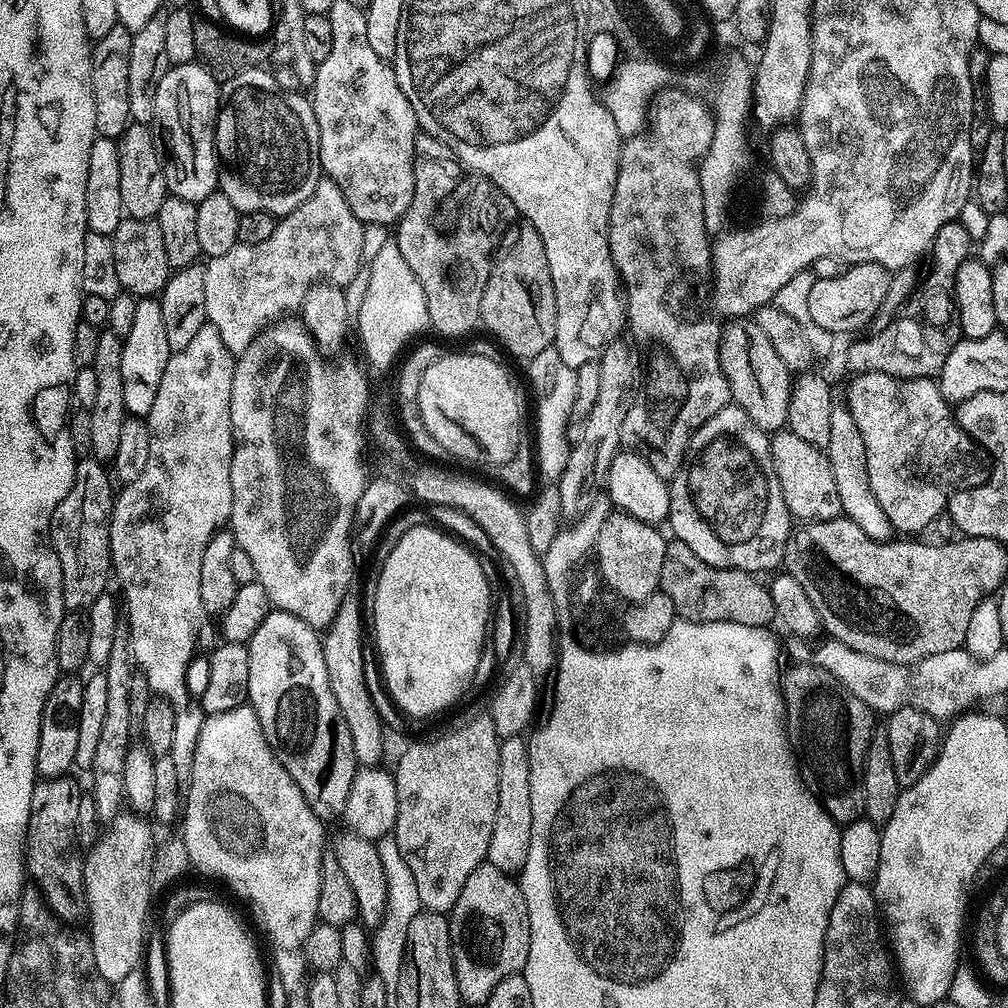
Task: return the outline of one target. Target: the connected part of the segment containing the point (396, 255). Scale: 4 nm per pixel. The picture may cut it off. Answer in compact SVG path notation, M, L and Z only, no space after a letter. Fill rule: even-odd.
M395 238L382 242L376 257L367 261L366 271L366 298L362 298L362 306L354 313L354 328L360 331L360 344L369 364L367 367L384 372L401 359L402 353L416 340L414 338L419 332L429 331L426 294L422 294L422 282L414 278L414 270L410 270L406 258L402 258L402 250L398 250Z

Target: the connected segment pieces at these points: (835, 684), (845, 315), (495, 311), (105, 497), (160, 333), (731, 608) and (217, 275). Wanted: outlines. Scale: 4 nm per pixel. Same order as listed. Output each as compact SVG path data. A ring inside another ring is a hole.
M796 662L792 669L785 671L782 676L782 691L784 693L784 722L788 730L788 740L792 744L792 755L796 757L801 769L808 768L807 775L810 784L818 793L818 799L824 805L826 814L835 824L845 826L861 819L864 810L864 759L872 741L874 713L866 706L834 674L822 670L815 662Z
M853 264L845 267L838 278L815 279L809 298L810 315L822 330L835 334L868 328L886 297L889 277L889 269L881 264Z
M532 224L521 225L516 241L492 261L486 290L482 290L480 324L510 355L521 356L521 361L527 362L542 354L542 350L553 347L556 303L542 238L538 238L538 230Z
M95 458L77 459L74 482L70 494L58 502L52 515L50 539L62 566L64 607L68 610L86 610L99 596L109 591L108 576L113 575L110 550L110 518L114 499L113 477L103 463Z
M139 297L134 306L134 326L130 326L130 334L122 338L122 395L129 417L146 418L150 414L150 406L154 406L158 385L162 383L162 374L172 353L159 299Z
M672 538L666 546L666 558L662 558L662 574L660 575L659 591L670 596L674 604L677 617L681 620L694 622L730 622L738 626L754 626L755 628L768 628L776 620L774 602L770 602L768 584L757 578L753 573L743 572L737 568L719 568L710 566L686 546L686 542Z
M322 178L318 186L314 186L314 194L302 202L288 216L277 219L274 234L266 238L266 242L257 244L241 244L239 242L226 254L211 257L204 264L206 274L206 314L207 323L218 330L222 342L226 342L226 350L234 354L242 353L258 333L264 331L269 324L288 314L291 308L299 309L306 298L306 290L312 283L326 281L330 284L346 285L354 274L362 270L365 263L362 258L362 221L350 210L350 202L342 198L342 190L334 181Z

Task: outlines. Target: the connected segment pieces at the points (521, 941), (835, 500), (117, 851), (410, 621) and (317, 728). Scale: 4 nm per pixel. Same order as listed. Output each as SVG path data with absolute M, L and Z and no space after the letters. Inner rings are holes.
M482 863L466 878L458 902L447 913L452 965L461 1001L483 1006L502 978L523 973L530 954L530 918L519 883L498 866Z
M787 430L771 433L770 443L774 474L778 474L778 486L782 486L788 513L800 522L837 519L841 515L842 498L838 498L838 485L834 483L827 455Z
M132 810L121 811L100 832L99 840L87 849L84 856L86 921L94 962L101 980L107 980L112 986L142 964L144 923L148 920L148 907L154 895L152 867L158 847L151 827L153 825L143 815Z
M421 526L406 530L400 541L390 550L390 558L386 558L384 564L379 565L380 577L376 580L376 593L372 596L372 616L370 612L370 624L376 627L376 638L374 637L375 651L378 653L378 664L382 669L382 679L386 685L389 696L393 703L399 708L405 717L411 716L436 716L439 712L447 710L451 704L456 704L464 696L467 688L473 687L472 679L478 670L478 658L482 654L482 646L486 642L484 636L490 632L490 620L488 615L492 612L492 588L488 585L488 576L484 568L479 564L477 553L471 547L465 546L456 536L441 530L436 526Z
M279 610L269 611L268 616L254 630L254 638L247 643L250 654L250 686L248 703L258 714L262 734L274 750L278 762L286 766L290 778L302 790L310 810L325 822L343 817L346 798L350 794L350 782L358 767L354 754L354 742L350 742L350 730L346 730L346 721L342 719L342 710L330 694L330 678L326 678L326 658L322 658L321 637L317 629L311 628L302 618Z

